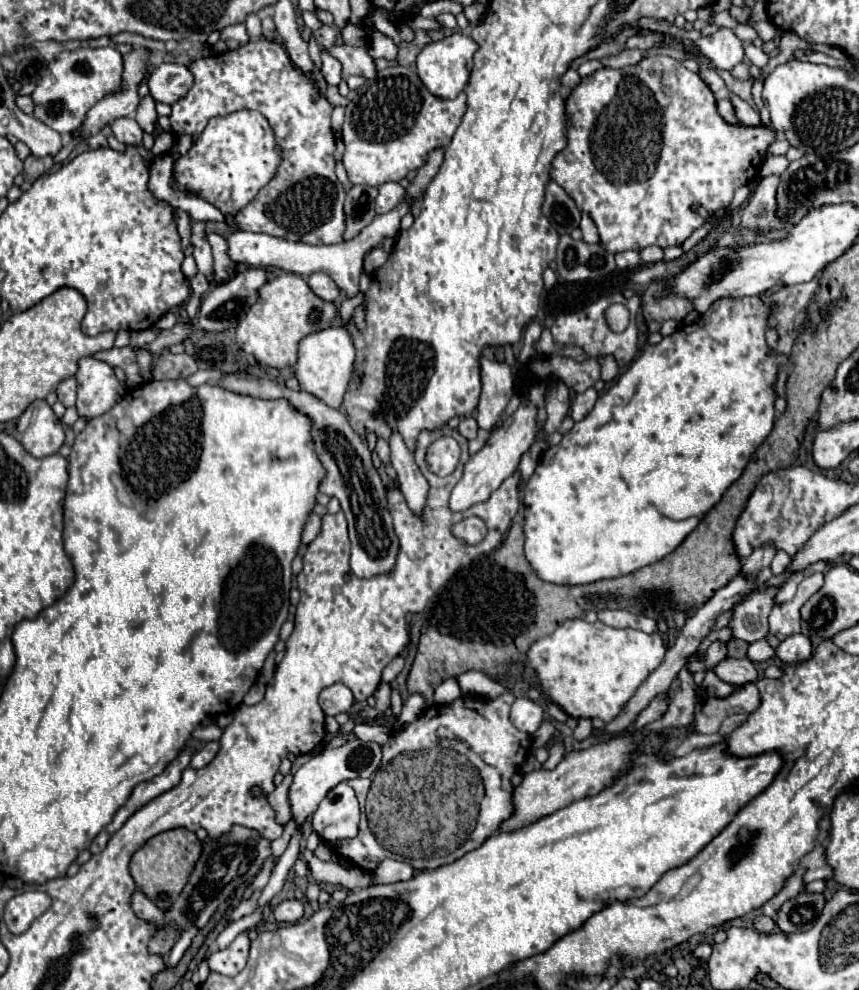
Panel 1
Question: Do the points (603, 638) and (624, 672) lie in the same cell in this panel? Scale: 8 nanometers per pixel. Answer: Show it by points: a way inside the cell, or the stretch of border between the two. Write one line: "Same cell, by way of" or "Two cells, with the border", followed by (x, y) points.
Same cell, by way of (616, 656)

